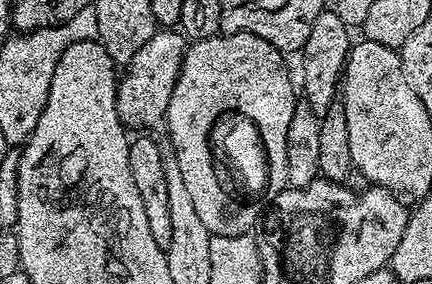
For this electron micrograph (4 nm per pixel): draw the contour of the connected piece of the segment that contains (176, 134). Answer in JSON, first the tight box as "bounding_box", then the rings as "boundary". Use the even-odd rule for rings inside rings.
{"bounding_box":[165,33,297,237],"boundary":[[[252,33],[216,35],[186,46],[179,78],[169,99],[165,126],[171,136],[170,152],[181,171],[185,191],[189,191],[189,199],[193,199],[197,219],[201,219],[207,232],[214,236],[242,237],[259,217],[260,198],[252,190],[248,190],[248,200],[235,197],[227,201],[227,197],[223,197],[223,189],[219,189],[219,185],[227,185],[231,177],[222,173],[218,160],[211,161],[211,145],[219,145],[221,139],[216,133],[209,133],[209,127],[218,125],[225,111],[239,113],[243,121],[251,121],[251,125],[255,125],[255,129],[250,131],[263,149],[262,181],[276,191],[287,185],[285,145],[282,141],[289,135],[289,119],[293,117],[297,93],[291,90],[291,77],[282,60],[284,58],[278,49]]]}

